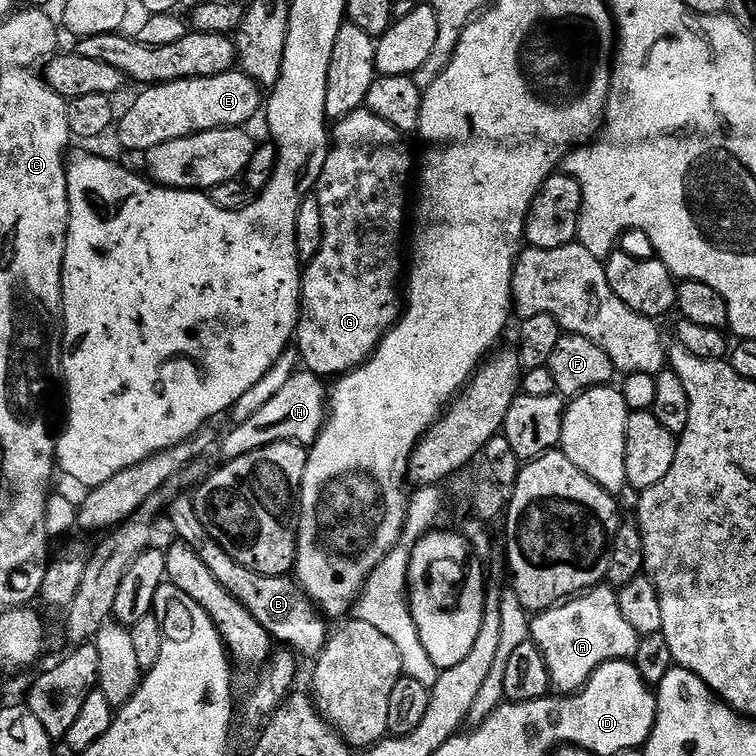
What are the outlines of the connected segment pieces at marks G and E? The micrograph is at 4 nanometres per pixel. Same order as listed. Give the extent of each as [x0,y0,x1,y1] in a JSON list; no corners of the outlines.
[[294,107,414,378],[118,70,262,154]]

